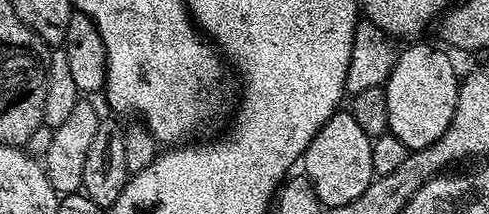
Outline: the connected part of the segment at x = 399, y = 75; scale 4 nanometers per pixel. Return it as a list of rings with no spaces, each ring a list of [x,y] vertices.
[[[411,42],[399,50],[396,65],[384,84],[388,97],[389,134],[400,137],[407,152],[424,149],[444,137],[456,113],[460,86],[460,74],[450,60],[451,52],[422,42]]]

